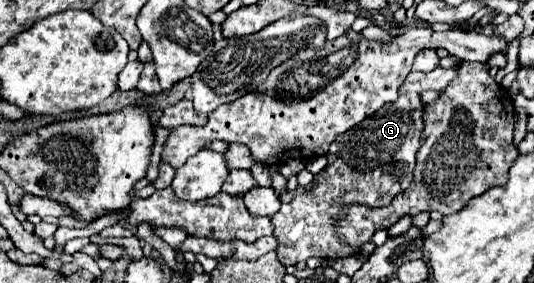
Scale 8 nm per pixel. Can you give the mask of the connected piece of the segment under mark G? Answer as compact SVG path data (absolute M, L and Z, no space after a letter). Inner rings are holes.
M435 68L429 74L411 72L399 88L401 100L385 104L385 108L379 108L373 116L369 116L369 120L363 120L357 128L337 136L327 152L327 166L313 178L313 182L281 194L281 210L273 216L273 236L279 240L277 256L281 264L301 264L311 256L329 260L359 254L367 256L373 252L373 240L365 242L363 248L349 248L349 244L343 244L341 236L333 232L333 224L345 216L345 212L341 212L341 204L367 204L371 208L381 208L389 206L401 190L409 188L417 148L421 144L421 132L425 128L421 92L445 90L455 76L457 68ZM337 200L341 200L341 204L337 204Z

